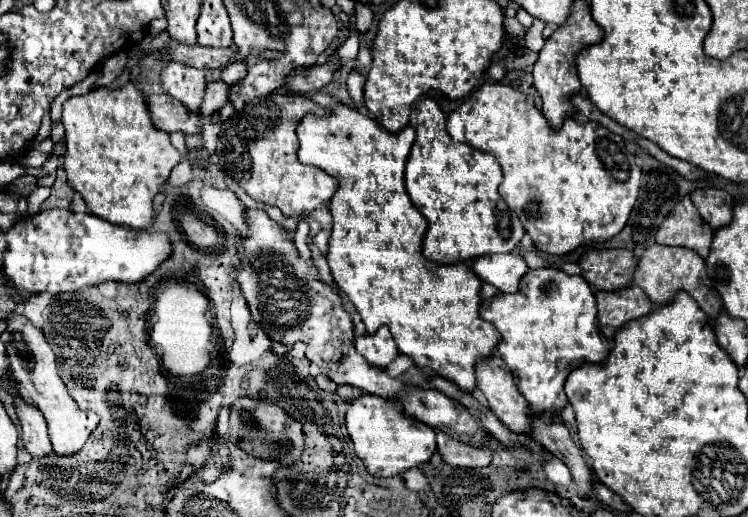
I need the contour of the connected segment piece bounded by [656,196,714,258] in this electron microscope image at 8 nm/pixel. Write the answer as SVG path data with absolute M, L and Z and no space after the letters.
M684 196L678 202L678 210L672 210L664 218L662 226L656 232L656 242L666 246L692 248L702 258L706 258L710 252L712 236L714 236L714 230L710 228L710 224L702 220L702 216L698 214L690 198Z

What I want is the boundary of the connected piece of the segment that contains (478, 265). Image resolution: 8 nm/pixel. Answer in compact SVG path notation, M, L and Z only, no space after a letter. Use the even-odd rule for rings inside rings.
M516 254L478 256L472 260L472 270L482 282L500 290L500 294L480 304L480 318L500 332L496 348L512 370L520 394L534 414L546 410L560 412L568 406L564 392L568 374L578 368L578 364L598 364L610 354L610 340L606 342L606 336L602 336L598 328L592 288L582 276L570 276L558 268L528 270L526 262Z

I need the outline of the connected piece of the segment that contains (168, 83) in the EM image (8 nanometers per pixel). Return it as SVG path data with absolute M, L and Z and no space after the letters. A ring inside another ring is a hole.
M168 62L168 66L160 72L160 84L170 96L186 104L186 108L198 110L206 88L206 78L204 70L192 68L190 64Z

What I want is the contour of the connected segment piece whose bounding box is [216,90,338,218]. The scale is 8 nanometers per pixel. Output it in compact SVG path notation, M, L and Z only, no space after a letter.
M272 92L264 98L252 100L238 116L222 122L216 144L220 168L230 178L238 178L238 186L248 196L268 206L278 206L284 216L310 216L316 208L324 206L338 190L338 180L316 166L302 166L296 156L298 138L296 126L306 112L326 114L318 104L302 94Z

